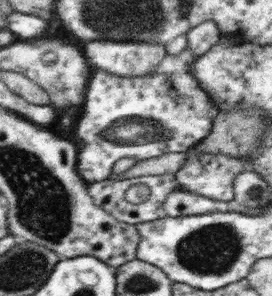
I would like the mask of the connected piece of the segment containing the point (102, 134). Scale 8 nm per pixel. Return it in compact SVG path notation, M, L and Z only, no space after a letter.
M186 46L177 55L167 54L155 72L140 77L120 77L104 70L96 70L88 88L87 107L73 125L74 137L78 139L78 173L87 184L95 184L111 178L116 161L125 157L152 159L165 153L186 152L200 144L210 132L214 119L219 115L215 102L200 87L196 76L191 73L197 55Z

